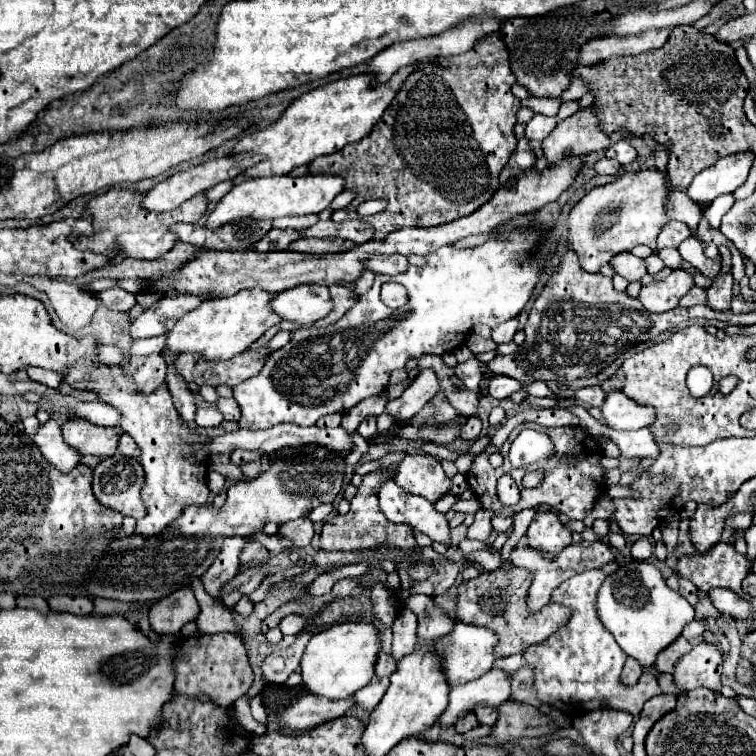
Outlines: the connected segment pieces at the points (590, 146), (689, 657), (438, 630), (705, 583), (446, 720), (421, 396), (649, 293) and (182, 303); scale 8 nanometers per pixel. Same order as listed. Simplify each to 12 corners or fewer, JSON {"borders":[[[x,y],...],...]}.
{"borders":[[[585,107],[563,119],[543,139],[549,163],[607,149],[609,135],[597,127],[597,113]],[[699,643],[675,667],[681,691],[721,691],[721,651]],[[429,595],[405,603],[417,615],[417,643],[443,639],[455,619]],[[719,541],[685,555],[677,573],[699,591],[741,591],[749,559]],[[491,669],[453,687],[439,723],[451,727],[481,705],[511,697],[511,675]],[[423,369],[387,409],[405,423],[439,391],[437,373]],[[673,273],[641,289],[651,313],[665,313],[693,287],[689,273]],[[161,297],[131,323],[131,337],[155,337],[201,305],[201,297]]]}

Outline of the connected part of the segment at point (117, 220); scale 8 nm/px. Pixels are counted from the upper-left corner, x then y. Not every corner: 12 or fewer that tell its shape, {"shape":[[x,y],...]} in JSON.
{"shape":[[109,189],[89,203],[93,253],[159,259],[171,225],[197,223],[205,195],[175,211],[147,211],[143,193]]}

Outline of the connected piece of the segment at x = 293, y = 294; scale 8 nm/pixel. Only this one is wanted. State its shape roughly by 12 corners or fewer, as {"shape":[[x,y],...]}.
{"shape":[[299,285],[275,295],[277,315],[311,325],[333,309],[329,289]]}

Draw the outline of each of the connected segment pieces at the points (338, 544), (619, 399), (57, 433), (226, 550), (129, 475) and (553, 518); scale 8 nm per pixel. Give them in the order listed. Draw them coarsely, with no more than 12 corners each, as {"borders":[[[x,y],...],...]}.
{"borders":[[[395,465],[363,477],[351,511],[323,525],[321,549],[397,543],[413,551],[411,525],[391,523],[379,489]],[[621,391],[607,395],[601,413],[617,431],[655,421],[653,407]],[[49,419],[33,437],[43,457],[69,473],[81,459]],[[243,537],[225,539],[201,577],[211,597],[239,573]],[[115,453],[95,467],[97,501],[135,519],[145,471]],[[537,513],[527,529],[535,549],[559,553],[573,531],[555,513]]]}

